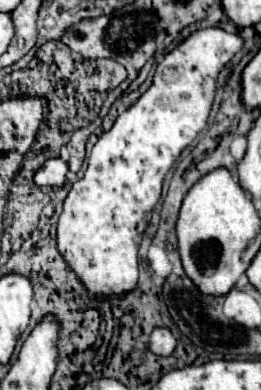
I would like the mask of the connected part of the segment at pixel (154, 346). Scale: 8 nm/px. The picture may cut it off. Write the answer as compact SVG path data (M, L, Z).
M155 328L149 338L149 350L157 356L169 356L175 350L175 336L169 328Z

